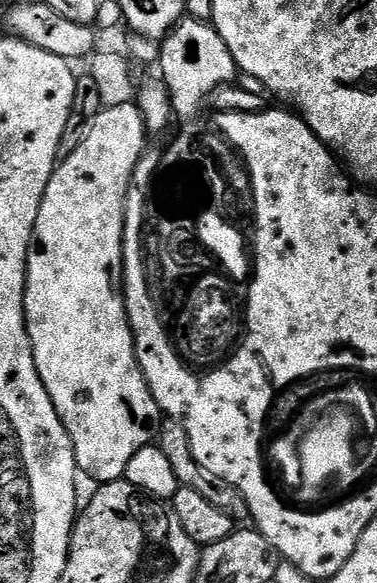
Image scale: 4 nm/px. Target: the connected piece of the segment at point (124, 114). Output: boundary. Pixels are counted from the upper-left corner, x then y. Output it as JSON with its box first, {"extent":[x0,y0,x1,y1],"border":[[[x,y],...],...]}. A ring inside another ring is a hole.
{"extent":[24,103,162,485],"border":[[[135,103],[127,104],[126,106],[114,106],[113,108],[105,108],[104,111],[98,114],[98,118],[94,118],[92,128],[84,136],[84,141],[81,142],[81,145],[78,146],[70,158],[66,158],[65,161],[57,163],[55,172],[52,173],[50,182],[46,186],[46,194],[42,198],[42,206],[38,210],[38,222],[34,222],[34,230],[32,231],[32,241],[28,247],[28,277],[26,278],[26,286],[24,287],[24,317],[28,323],[28,337],[32,343],[32,353],[34,354],[34,362],[38,366],[38,374],[42,378],[42,382],[46,386],[46,390],[50,394],[50,398],[54,402],[54,410],[60,416],[60,420],[64,423],[65,430],[68,431],[68,437],[70,442],[74,446],[74,454],[76,455],[76,466],[81,473],[84,472],[89,476],[90,479],[96,480],[97,485],[109,484],[115,480],[124,479],[124,471],[126,466],[130,462],[130,458],[134,458],[134,454],[138,454],[138,450],[149,447],[157,439],[158,429],[162,424],[162,413],[158,402],[150,394],[148,389],[148,383],[146,378],[142,374],[142,370],[138,366],[136,361],[136,351],[134,350],[134,338],[132,337],[132,327],[128,321],[128,311],[124,305],[124,207],[126,206],[126,198],[128,197],[128,187],[132,181],[132,175],[134,170],[138,166],[141,156],[144,155],[146,151],[146,143],[144,144],[144,136],[146,137],[146,129],[144,127],[144,118],[143,114],[140,113],[140,109]]]}

